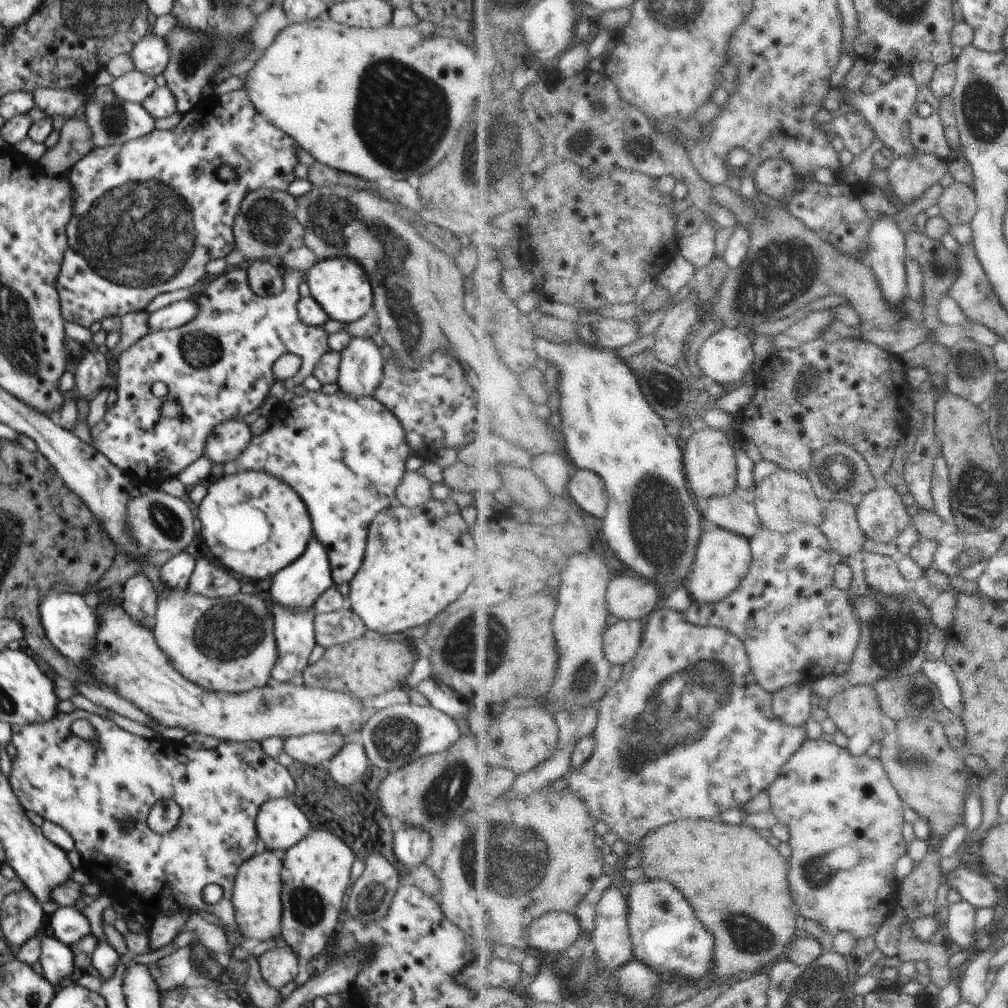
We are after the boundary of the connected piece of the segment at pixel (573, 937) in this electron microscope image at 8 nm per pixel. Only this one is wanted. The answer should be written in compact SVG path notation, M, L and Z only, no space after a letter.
M554 911L533 924L531 946L562 954L575 946L583 932L583 924L577 913Z

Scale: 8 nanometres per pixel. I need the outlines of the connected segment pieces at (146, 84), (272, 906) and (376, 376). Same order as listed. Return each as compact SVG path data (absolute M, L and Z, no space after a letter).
M135 68L128 74L115 78L110 85L117 97L122 100L142 103L143 100L158 88L156 79Z
M272 851L254 855L244 861L238 868L234 879L233 895L231 898L235 910L235 922L243 939L265 940L276 939L281 936L281 918L283 904L281 899L283 860Z
M354 338L341 350L337 384L342 393L357 397L372 397L380 386L383 368L380 348L371 339Z

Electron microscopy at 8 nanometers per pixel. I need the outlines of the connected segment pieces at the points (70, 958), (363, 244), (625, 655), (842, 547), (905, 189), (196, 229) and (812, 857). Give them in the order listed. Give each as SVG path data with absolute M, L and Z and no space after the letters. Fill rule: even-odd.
M41 936L41 957L43 976L57 990L68 983L68 976L75 967L73 948L66 946L56 937Z
M322 184L296 198L296 220L305 228L303 236L305 246L318 258L326 260L334 257L348 257L358 261L367 272L373 288L373 309L377 313L379 328L383 333L385 344L389 344L404 371L415 371L423 360L434 351L450 350L450 354L463 367L466 380L472 386L478 402L488 400L497 417L494 419L494 430L510 442L530 449L533 456L554 451L565 453L565 441L548 420L535 414L538 405L522 388L521 375L512 370L500 356L497 344L489 331L481 328L469 313L468 280L457 267L451 253L436 248L431 242L422 238L415 228L408 224L406 210L397 207L394 201L380 196L378 192L363 191L351 186L331 186Z
M620 620L605 636L605 652L612 664L625 667L639 655L644 644L646 627L640 620Z
M845 500L829 501L827 519L821 528L845 557L864 550L869 539L859 521L859 507Z
M919 154L917 157L895 158L890 167L892 190L907 206L918 202L934 184L947 173L948 162L934 155Z
M242 89L231 91L221 96L210 95L190 112L182 115L180 123L172 130L154 129L146 136L136 140L127 141L121 145L108 145L93 148L86 156L74 163L68 170L66 178L69 180L73 190L72 218L67 224L67 247L63 254L60 272L56 277L55 287L59 294L61 313L64 320L69 323L78 323L89 329L91 324L100 322L108 316L124 316L128 312L142 312L146 306L154 300L158 294L172 292L179 288L193 286L204 276L205 264L215 258L225 258L235 248L233 237L233 226L235 218L240 212L243 198L256 189L272 189L287 191L294 176L294 168L298 162L296 150L299 144L291 139L284 131L281 131L274 123L262 116L256 107L253 107L249 94ZM220 166L231 166L236 172L233 180L220 179L218 168Z
M807 736L803 747L784 766L780 778L769 791L776 816L791 826L790 879L799 912L823 922L834 936L848 931L858 942L876 937L890 916L890 904L896 902L896 864L908 854L903 831L904 810L908 806L892 782L884 761L870 754L856 756L849 747L838 746L830 737L813 739Z

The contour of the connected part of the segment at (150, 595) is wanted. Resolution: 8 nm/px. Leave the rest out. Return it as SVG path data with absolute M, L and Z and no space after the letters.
M140 574L129 578L122 586L121 605L141 625L153 630L156 624L157 600L159 594L151 579Z

